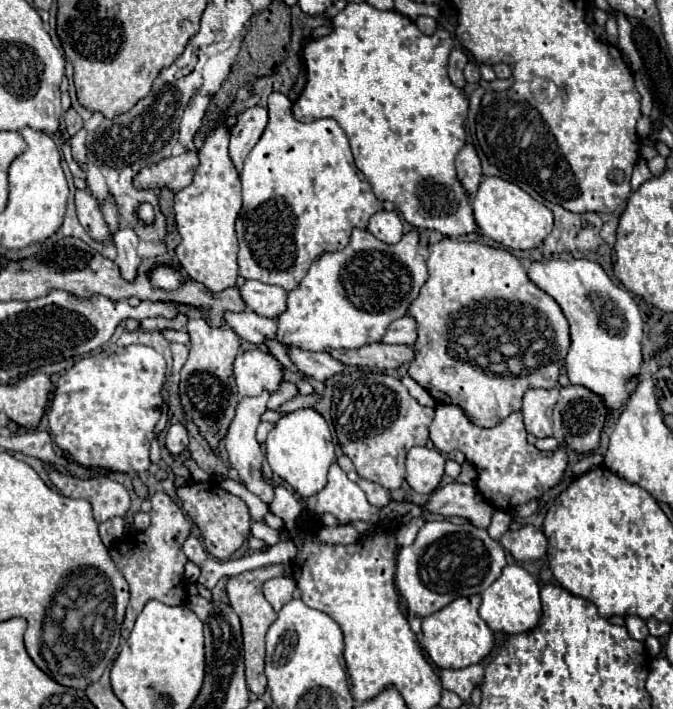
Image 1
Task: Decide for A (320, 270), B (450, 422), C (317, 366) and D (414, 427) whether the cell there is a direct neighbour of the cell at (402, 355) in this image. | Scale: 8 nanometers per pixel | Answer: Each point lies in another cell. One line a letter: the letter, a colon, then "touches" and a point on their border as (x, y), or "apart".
A: touches (356, 347)
B: apart
C: touches (338, 359)
D: touches (368, 369)

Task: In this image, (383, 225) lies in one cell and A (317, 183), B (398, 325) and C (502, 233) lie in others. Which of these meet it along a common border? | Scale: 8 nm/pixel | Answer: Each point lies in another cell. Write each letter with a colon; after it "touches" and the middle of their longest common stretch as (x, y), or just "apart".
A: touches (372, 215)
B: apart
C: apart

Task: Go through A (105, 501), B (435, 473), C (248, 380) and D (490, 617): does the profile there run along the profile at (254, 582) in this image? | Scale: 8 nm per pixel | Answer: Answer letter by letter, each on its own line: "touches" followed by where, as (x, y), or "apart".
A: apart
B: apart
C: apart
D: apart

